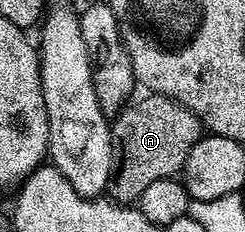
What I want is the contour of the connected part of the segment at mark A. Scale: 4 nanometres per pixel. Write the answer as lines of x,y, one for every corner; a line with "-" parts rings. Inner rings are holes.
148,92
143,96
125,105
111,123
115,167
106,190
113,202
121,204
139,203
142,192
154,180
177,177
183,171
186,156
190,156
190,148
202,137
202,127
194,112
161,94

